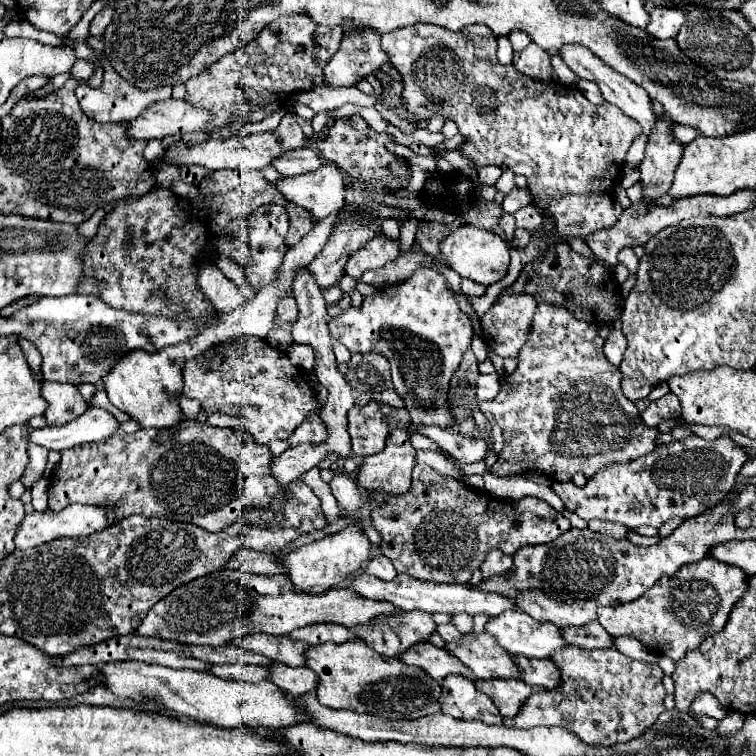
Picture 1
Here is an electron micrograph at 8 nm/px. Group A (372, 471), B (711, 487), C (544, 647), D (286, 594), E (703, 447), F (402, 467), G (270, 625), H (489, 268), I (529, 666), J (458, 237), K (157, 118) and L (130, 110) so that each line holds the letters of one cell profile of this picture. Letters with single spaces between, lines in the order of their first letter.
A F
B E
C
D G
H J
I
K
L

